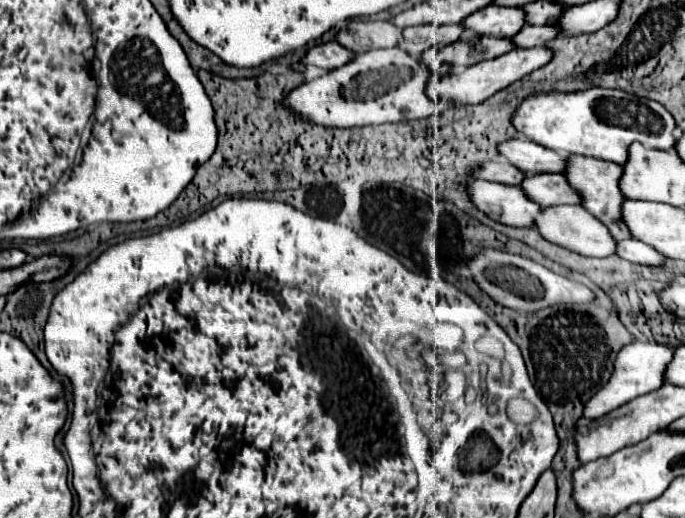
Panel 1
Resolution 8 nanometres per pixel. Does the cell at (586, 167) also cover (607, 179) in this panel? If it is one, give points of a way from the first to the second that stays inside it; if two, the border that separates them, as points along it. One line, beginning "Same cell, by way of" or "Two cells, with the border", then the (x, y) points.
Same cell, by way of (595, 178)

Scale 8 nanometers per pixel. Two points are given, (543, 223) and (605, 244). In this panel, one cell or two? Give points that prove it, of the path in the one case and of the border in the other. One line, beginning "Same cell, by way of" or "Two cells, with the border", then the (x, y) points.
Same cell, by way of (602, 246)

